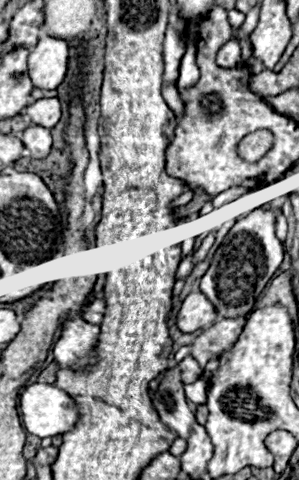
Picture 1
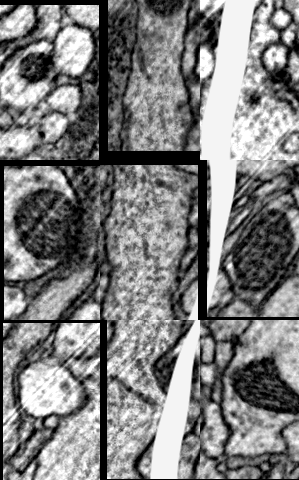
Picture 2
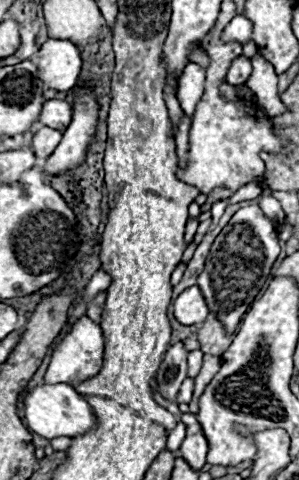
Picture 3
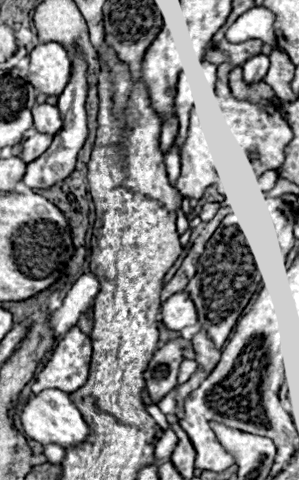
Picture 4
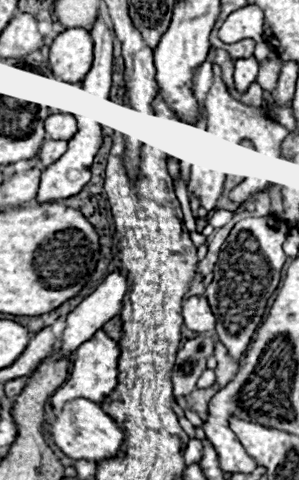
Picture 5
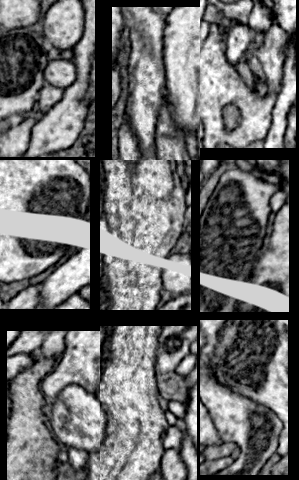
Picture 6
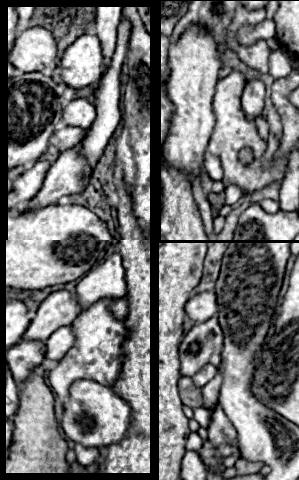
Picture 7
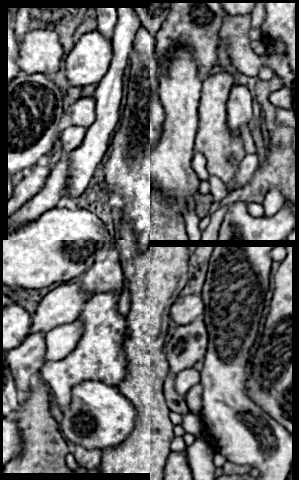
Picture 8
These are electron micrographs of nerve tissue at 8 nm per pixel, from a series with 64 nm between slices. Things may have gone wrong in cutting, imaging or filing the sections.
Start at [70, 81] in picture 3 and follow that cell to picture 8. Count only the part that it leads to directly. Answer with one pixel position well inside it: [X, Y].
[90, 58]

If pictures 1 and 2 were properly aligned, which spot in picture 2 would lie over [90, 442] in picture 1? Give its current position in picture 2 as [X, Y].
[84, 423]

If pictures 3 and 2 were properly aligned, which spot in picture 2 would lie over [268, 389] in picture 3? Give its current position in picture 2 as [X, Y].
[286, 381]

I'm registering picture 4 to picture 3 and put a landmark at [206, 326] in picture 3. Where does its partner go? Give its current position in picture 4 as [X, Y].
[196, 331]

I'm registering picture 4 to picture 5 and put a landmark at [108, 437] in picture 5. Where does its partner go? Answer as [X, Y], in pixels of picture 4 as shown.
[81, 429]

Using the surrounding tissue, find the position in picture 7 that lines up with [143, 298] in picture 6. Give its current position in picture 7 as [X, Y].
[165, 330]

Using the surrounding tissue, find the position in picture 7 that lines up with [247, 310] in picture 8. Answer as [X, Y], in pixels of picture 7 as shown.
[263, 306]

